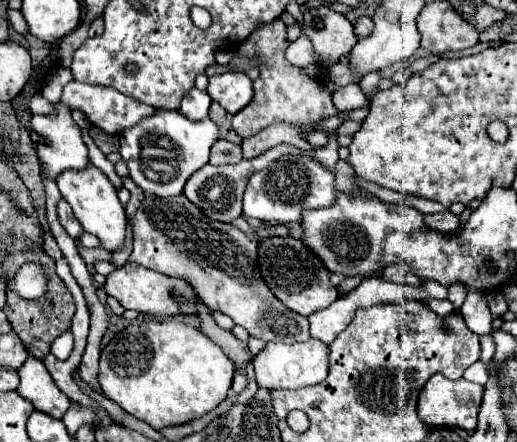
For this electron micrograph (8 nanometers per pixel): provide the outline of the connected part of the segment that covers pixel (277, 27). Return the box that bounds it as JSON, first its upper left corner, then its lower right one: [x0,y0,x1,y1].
[233,19,337,139]

